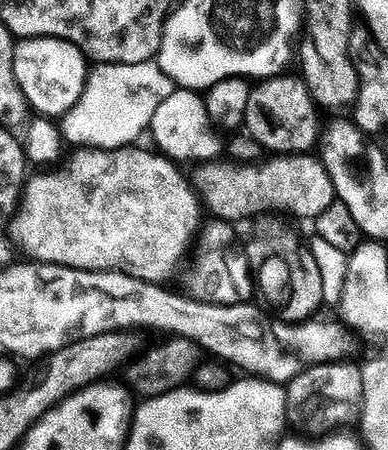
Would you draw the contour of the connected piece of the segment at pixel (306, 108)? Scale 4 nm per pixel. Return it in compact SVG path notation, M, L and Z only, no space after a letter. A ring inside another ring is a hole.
M279 75L259 80L248 95L244 129L263 150L274 155L310 153L320 137L319 110L310 95L310 88L301 76Z

